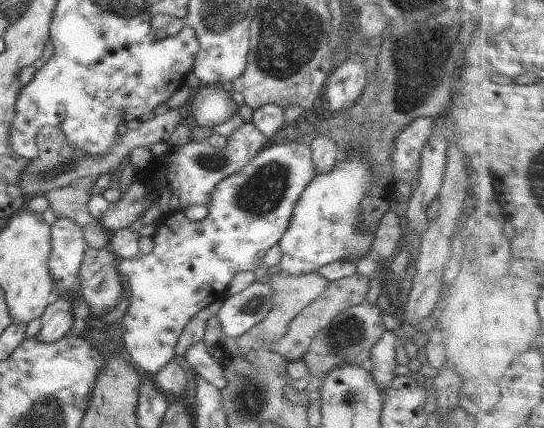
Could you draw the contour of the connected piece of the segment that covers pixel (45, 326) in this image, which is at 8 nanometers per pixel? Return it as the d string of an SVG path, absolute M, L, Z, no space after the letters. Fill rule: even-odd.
M60 294L52 304L46 306L41 315L41 326L36 334L40 343L54 343L70 333L75 322L74 306L70 296Z

